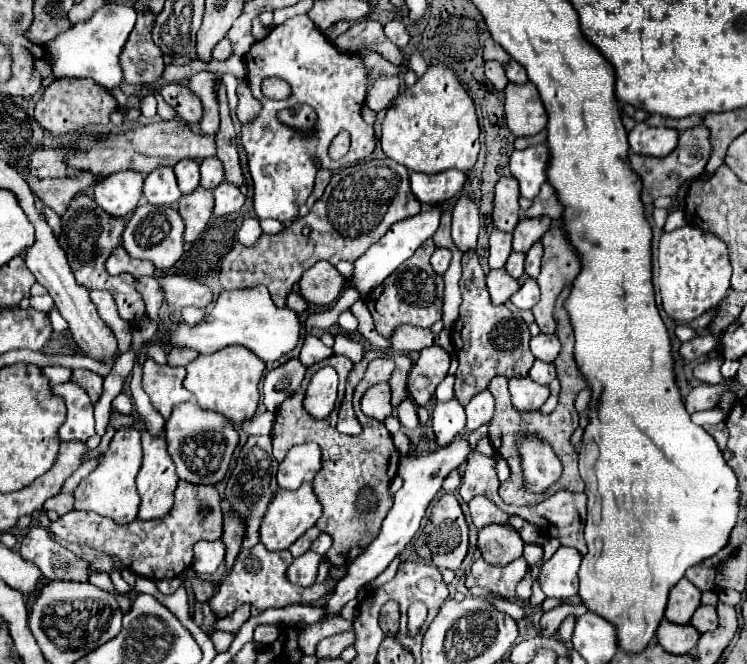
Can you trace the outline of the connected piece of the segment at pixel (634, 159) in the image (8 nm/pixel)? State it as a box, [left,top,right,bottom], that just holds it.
[629,125,711,205]

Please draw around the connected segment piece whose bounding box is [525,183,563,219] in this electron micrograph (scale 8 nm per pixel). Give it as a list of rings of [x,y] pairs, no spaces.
[[[551,183],[543,185],[539,197],[533,199],[533,205],[525,213],[525,217],[541,217],[541,215],[547,215],[551,219],[559,219],[563,215],[563,205],[559,203]]]

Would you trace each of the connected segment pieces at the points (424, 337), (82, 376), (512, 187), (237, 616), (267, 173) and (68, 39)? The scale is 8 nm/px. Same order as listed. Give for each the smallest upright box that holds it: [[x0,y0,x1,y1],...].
[[391,325,453,351],[69,369,103,403],[493,177,519,231],[213,605,249,633],[240,15,401,221],[45,7,135,89]]

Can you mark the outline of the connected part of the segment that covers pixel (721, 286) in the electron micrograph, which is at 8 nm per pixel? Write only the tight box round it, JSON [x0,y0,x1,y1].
[659,225,731,321]

